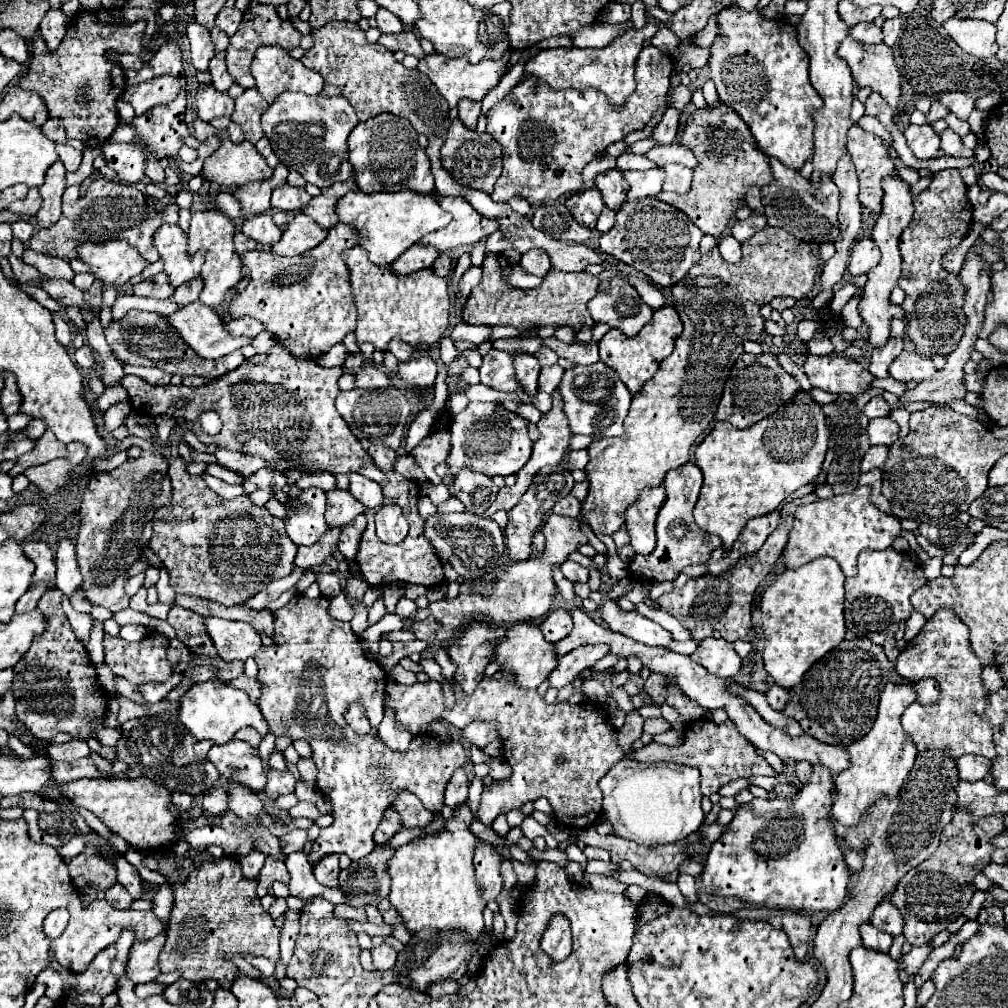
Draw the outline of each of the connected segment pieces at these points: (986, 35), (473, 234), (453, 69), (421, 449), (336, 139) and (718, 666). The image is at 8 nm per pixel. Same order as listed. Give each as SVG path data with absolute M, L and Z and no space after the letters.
M950 18L944 22L944 28L952 36L952 40L970 56L980 60L996 56L996 40L994 40L994 24L980 20L960 20Z
M440 196L438 200L440 200L440 206L446 212L450 212L454 218L446 228L424 236L420 244L430 244L430 246L436 246L440 252L446 252L452 248L472 246L478 240L488 238L498 230L496 220L480 216L462 196L450 196L450 198Z
M506 52L500 60L488 60L482 58L478 64L470 64L466 56L460 56L460 58L450 58L450 56L442 56L442 54L432 54L432 56L426 56L424 60L420 60L418 64L418 70L422 74L426 74L432 84L440 90L440 94L448 100L450 108L454 108L462 98L468 98L468 100L482 100L492 88L498 86L500 78L508 72L508 66L510 66L510 56L512 52Z
M442 408L430 434L412 450L416 464L424 470L426 478L432 480L434 484L442 482L438 478L438 474L434 472L434 468L436 468L436 464L446 460L450 448L452 448L452 444L450 444L450 412L446 408Z
M282 92L262 116L262 130L280 162L302 174L306 182L316 184L318 188L328 188L352 178L354 168L348 160L346 140L356 124L356 112L342 96L328 98L320 94L314 98L300 92Z
M706 638L698 646L698 650L694 654L690 654L690 658L696 664L704 666L710 674L724 676L724 678L736 676L740 670L740 662L742 662L742 658L734 650L734 644L726 642L724 638L720 638L720 640Z

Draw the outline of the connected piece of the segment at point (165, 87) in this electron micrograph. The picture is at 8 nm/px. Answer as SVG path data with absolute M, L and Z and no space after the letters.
M164 74L164 76L156 76L142 84L126 86L120 100L130 102L134 106L136 116L142 116L146 110L150 110L154 106L172 102L178 96L178 92L180 92L178 78Z

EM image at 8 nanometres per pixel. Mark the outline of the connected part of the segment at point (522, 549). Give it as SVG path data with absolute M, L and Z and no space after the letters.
M556 472L556 474L536 474L528 492L520 498L520 502L508 512L508 524L504 528L504 538L506 538L506 554L514 562L524 562L532 554L532 536L536 530L544 524L548 512L552 512L552 506L560 500L562 494L570 494L574 486L574 478L570 472Z

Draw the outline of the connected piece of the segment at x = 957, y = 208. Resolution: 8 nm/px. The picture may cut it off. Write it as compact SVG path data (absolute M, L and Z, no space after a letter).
M940 170L936 172L932 184L914 198L914 218L900 236L898 246L902 254L902 276L898 280L898 286L906 292L906 300L902 304L906 312L906 334L914 342L916 352L924 356L932 354L948 356L958 346L958 340L964 334L964 324L966 324L962 312L964 288L960 288L960 276L946 272L940 260L948 250L956 248L962 242L962 238L970 230L970 224L972 224L972 204L966 198L966 184L960 176L960 170Z

